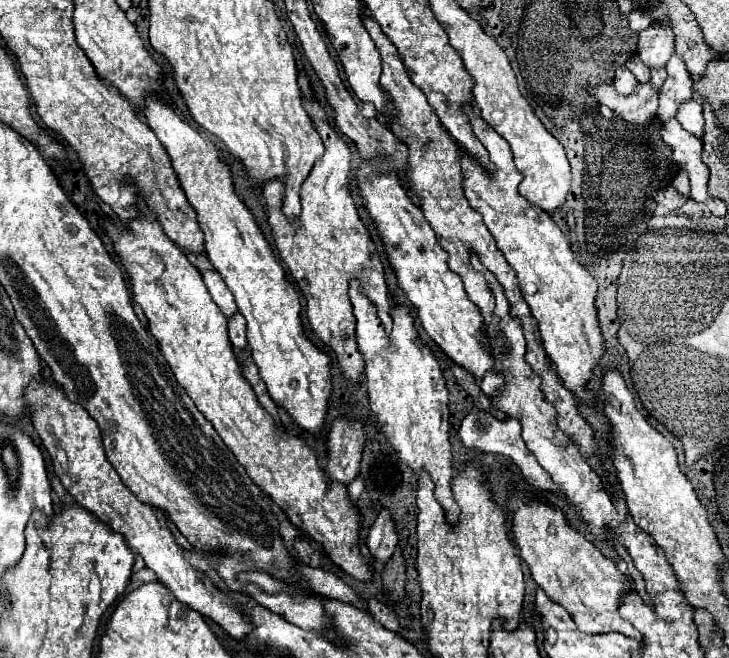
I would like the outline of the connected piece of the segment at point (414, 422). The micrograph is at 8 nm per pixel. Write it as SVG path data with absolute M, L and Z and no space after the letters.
M351 282L349 298L353 304L353 312L357 318L357 344L359 352L365 360L365 378L367 378L367 388L369 388L369 404L373 414L377 416L383 434L387 436L389 444L395 448L399 460L411 468L413 472L421 474L423 470L431 476L435 484L435 500L443 506L445 516L451 524L459 522L459 508L453 500L451 494L451 480L453 480L453 464L451 464L451 444L449 444L449 408L447 408L447 388L443 380L443 372L431 354L431 350L421 342L417 330L413 328L413 318L403 306L395 306L391 310L393 316L393 332L387 334L383 330L381 320L377 318L375 306L361 294L361 288L357 282Z

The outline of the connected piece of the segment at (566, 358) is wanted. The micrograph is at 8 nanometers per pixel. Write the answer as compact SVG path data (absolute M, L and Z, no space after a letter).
M465 104L461 112L471 118L473 132L487 148L489 162L495 166L495 170L489 172L487 168L479 166L469 152L459 148L465 198L483 216L483 222L495 238L497 248L503 252L507 264L515 270L523 300L539 324L545 352L553 362L555 372L563 380L563 386L575 392L581 402L591 402L593 394L585 390L585 384L591 376L595 360L603 354L603 336L593 304L597 282L575 260L569 240L563 236L551 216L519 194L517 186L521 184L523 176L515 170L509 144L495 130L491 130L483 118L477 118L471 104Z

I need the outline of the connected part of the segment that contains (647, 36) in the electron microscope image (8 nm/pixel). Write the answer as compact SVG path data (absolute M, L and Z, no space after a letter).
M651 24L647 30L639 34L639 48L637 56L649 68L663 68L667 66L669 58L673 56L673 34L669 24Z

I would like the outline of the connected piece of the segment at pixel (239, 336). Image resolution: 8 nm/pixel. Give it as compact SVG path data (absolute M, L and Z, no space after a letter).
M241 312L233 314L229 318L229 340L235 348L245 348L247 340L245 340L245 318L241 316Z

